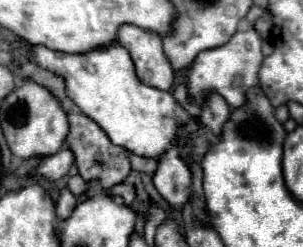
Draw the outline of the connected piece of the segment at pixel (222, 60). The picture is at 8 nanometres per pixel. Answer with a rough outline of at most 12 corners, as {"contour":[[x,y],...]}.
{"contour":[[239,30],[201,52],[187,70],[201,106],[217,90],[231,108],[245,104],[263,62],[261,36]]}

